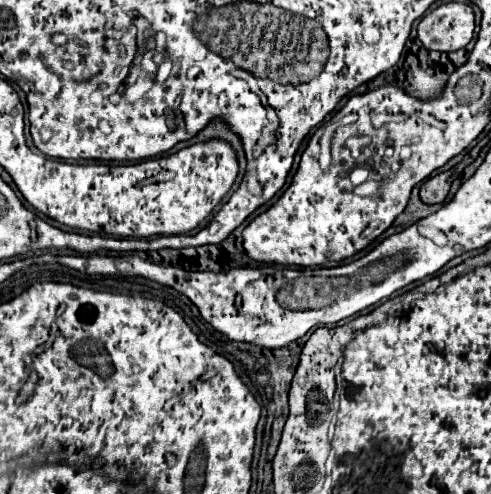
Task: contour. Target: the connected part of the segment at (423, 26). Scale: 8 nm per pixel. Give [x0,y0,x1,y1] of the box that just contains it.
[418,2,474,52]

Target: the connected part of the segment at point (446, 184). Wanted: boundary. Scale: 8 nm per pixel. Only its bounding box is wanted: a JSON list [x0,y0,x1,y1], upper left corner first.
[420,172,452,204]

